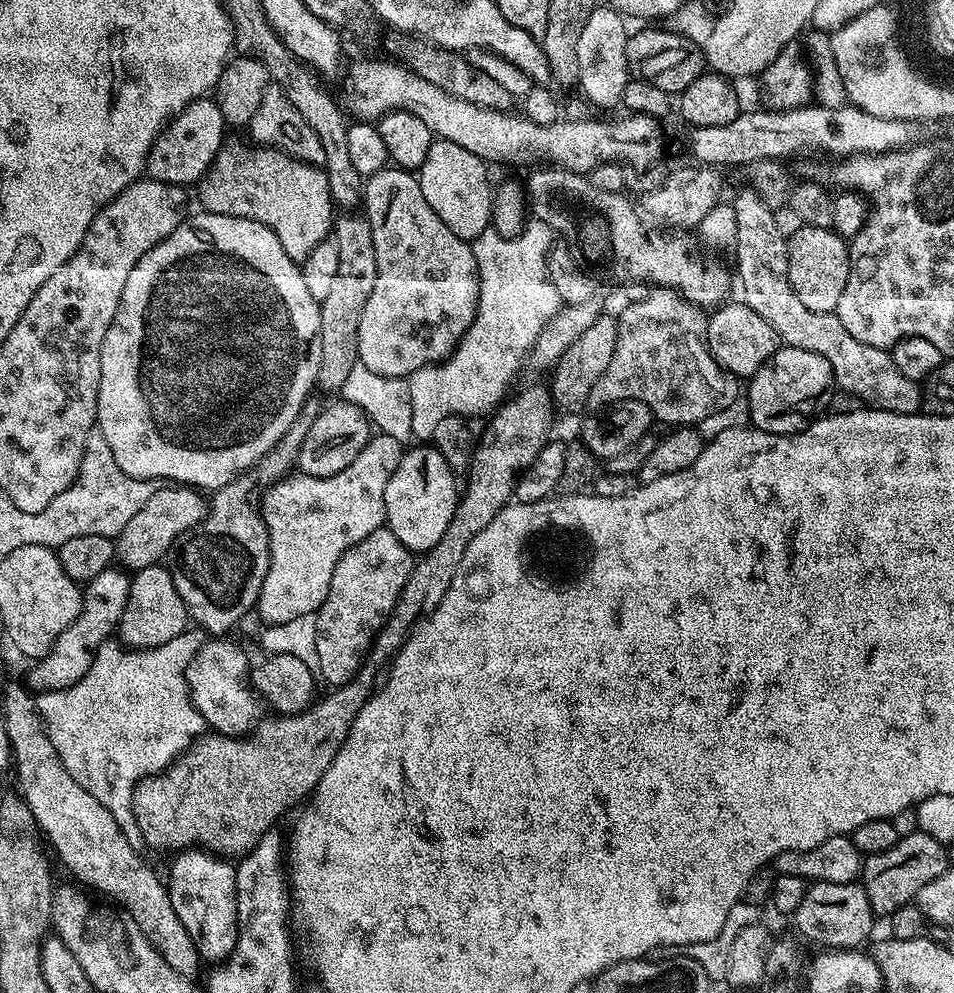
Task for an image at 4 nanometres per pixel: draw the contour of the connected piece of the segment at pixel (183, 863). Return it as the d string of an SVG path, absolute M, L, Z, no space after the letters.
M203 848L183 849L171 860L172 869L166 875L166 885L175 913L189 931L201 961L223 962L234 950L238 938L235 867L225 857Z

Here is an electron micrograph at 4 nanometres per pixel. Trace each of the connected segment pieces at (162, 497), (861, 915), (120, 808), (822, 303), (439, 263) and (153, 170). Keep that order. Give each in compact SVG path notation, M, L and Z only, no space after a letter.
M191 486L157 487L150 502L146 502L146 506L142 506L142 510L138 510L121 530L116 540L116 560L133 573L161 563L175 548L177 540L197 528L208 516L209 501L200 496L203 495Z
M860 882L813 883L808 889L806 898L802 898L802 906L798 906L794 917L796 928L801 932L799 935L805 941L808 939L820 944L816 946L824 950L837 948L856 950L864 946L868 935L872 932L872 920L874 921L874 913L870 906L870 898L866 898L866 890Z
M192 630L184 631L178 638L157 648L126 650L123 643L107 640L96 655L94 667L78 683L64 689L62 694L49 695L48 704L39 705L44 729L62 766L66 766L70 778L74 778L78 786L94 794L94 798L114 814L114 822L118 822L131 844L141 843L140 828L132 813L132 795L137 784L169 768L194 741L205 735L202 714L193 706L188 694L188 663L200 646L201 641L196 640Z
M803 224L794 230L788 242L788 281L794 286L794 294L815 312L835 312L842 290L846 290L846 278L850 278L849 241L832 228Z
M385 166L367 177L362 184L362 212L370 222L370 234L374 234L378 274L358 322L359 361L374 374L407 378L422 366L447 360L474 322L480 297L476 259L471 243L458 238L458 234L430 210L430 202L422 198L419 179L411 171Z
M201 98L190 102L178 115L168 121L159 138L148 151L146 176L163 184L195 185L206 175L212 159L226 143L226 125L222 110L218 110L215 99Z

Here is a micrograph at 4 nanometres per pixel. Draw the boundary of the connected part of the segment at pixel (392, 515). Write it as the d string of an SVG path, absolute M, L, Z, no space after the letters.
M416 446L401 455L398 470L390 474L390 482L386 482L386 506L384 507L384 523L413 554L429 552L446 534L446 526L450 526L450 518L454 518L454 510L458 499L457 473L442 458L435 446Z

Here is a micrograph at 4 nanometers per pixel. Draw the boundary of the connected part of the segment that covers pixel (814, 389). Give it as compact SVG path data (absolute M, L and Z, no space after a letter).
M781 346L747 381L748 420L751 427L763 432L793 436L812 425L812 421L831 405L835 388L830 362L826 362L822 354Z

